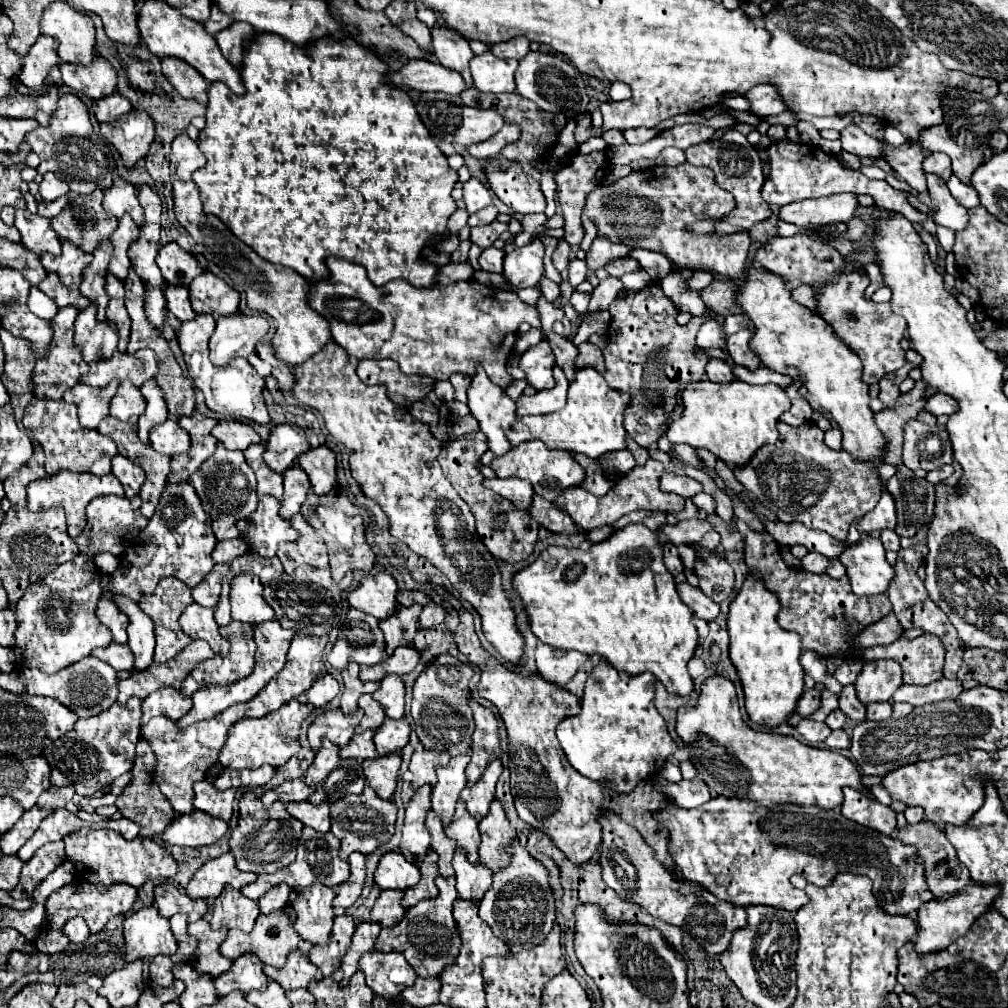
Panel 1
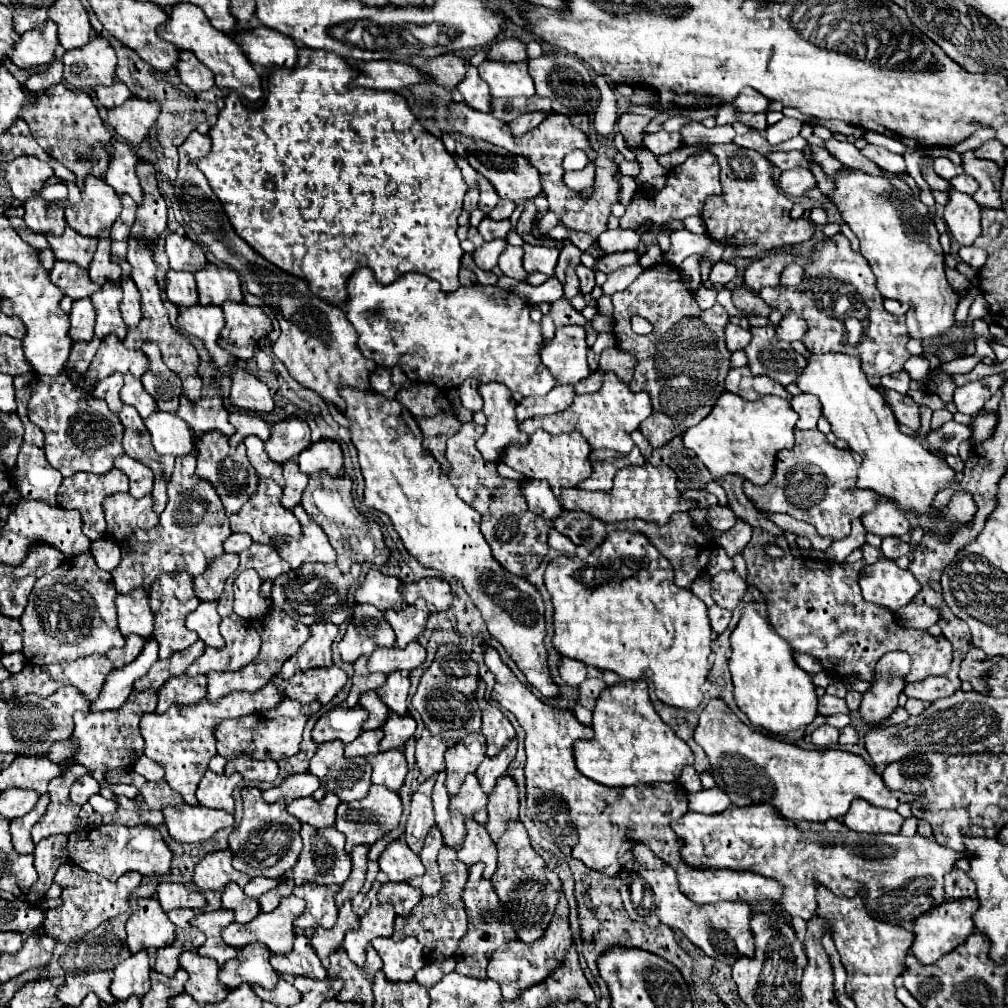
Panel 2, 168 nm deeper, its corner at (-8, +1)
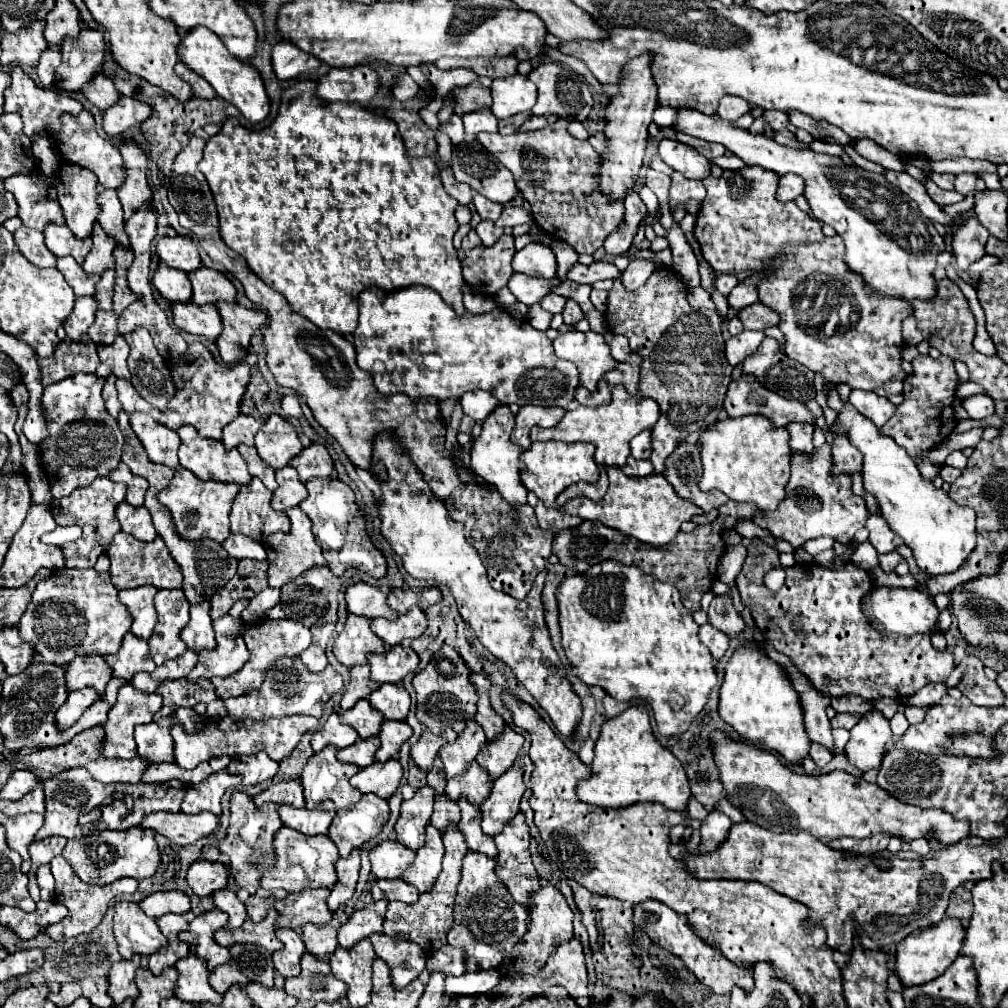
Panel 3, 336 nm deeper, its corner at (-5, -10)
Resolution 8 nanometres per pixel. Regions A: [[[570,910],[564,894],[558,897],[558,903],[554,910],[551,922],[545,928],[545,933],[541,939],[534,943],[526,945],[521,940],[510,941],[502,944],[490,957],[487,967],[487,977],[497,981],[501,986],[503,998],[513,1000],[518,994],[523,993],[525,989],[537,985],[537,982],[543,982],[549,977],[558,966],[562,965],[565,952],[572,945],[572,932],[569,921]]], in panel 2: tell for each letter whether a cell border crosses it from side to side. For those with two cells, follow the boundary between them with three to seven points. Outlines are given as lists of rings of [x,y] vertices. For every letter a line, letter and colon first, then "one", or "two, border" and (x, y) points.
A: one

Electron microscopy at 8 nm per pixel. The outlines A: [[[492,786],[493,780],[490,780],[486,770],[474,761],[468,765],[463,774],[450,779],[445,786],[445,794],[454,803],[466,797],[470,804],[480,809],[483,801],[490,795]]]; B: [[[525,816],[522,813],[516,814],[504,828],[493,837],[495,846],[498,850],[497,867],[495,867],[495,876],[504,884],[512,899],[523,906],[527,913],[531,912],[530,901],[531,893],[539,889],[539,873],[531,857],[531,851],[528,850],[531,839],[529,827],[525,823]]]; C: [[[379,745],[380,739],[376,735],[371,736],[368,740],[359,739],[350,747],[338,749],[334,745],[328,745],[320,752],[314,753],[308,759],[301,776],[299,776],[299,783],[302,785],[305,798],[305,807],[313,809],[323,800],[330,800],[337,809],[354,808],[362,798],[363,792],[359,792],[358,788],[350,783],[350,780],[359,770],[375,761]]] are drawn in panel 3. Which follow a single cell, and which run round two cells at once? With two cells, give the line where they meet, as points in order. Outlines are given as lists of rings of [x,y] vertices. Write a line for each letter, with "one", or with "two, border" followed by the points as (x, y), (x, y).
A: one
B: one
C: two, border (339, 749), (336, 752), (336, 757), (339, 760), (344, 763), (358, 765), (361, 768)

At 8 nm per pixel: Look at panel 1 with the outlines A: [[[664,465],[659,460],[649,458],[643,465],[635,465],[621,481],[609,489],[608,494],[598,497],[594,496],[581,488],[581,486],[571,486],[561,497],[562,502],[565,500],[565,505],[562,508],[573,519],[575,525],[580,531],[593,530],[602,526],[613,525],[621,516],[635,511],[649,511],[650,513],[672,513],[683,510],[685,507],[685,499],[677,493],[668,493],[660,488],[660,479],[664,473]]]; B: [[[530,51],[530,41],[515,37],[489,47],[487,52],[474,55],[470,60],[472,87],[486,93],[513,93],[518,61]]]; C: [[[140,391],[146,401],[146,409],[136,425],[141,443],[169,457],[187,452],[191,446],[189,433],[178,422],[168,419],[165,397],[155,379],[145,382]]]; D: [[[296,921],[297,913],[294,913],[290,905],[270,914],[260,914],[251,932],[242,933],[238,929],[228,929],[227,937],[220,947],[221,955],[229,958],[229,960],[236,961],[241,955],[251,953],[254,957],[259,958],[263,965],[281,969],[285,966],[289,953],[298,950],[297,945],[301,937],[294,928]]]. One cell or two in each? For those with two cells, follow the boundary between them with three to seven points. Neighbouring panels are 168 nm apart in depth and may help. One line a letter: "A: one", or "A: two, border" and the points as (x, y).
A: one
B: two, border (489, 48), (498, 57), (518, 60)
C: two, border (167, 419), (156, 425), (148, 433), (150, 445)
D: one

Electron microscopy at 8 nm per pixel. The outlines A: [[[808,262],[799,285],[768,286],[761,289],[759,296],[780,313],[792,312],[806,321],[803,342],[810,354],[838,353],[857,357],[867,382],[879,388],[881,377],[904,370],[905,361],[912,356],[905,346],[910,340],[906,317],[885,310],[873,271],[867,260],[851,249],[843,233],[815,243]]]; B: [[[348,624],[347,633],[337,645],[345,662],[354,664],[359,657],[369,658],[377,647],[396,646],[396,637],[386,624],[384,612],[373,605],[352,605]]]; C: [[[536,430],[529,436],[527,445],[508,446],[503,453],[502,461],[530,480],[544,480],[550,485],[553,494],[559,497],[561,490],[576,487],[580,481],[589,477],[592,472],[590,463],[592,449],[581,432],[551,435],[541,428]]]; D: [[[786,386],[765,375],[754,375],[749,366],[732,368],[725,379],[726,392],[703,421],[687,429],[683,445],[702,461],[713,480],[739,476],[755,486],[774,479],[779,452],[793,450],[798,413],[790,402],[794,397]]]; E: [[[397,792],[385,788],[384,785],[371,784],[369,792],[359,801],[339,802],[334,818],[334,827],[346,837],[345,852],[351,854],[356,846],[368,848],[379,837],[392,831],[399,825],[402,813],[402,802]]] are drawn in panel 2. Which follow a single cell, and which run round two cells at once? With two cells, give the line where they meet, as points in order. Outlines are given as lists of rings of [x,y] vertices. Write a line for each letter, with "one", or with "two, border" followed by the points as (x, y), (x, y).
A: one
B: one
C: one
D: two, border (726, 392), (733, 392), (747, 400), (755, 400), (764, 394), (775, 394), (790, 401)
E: one

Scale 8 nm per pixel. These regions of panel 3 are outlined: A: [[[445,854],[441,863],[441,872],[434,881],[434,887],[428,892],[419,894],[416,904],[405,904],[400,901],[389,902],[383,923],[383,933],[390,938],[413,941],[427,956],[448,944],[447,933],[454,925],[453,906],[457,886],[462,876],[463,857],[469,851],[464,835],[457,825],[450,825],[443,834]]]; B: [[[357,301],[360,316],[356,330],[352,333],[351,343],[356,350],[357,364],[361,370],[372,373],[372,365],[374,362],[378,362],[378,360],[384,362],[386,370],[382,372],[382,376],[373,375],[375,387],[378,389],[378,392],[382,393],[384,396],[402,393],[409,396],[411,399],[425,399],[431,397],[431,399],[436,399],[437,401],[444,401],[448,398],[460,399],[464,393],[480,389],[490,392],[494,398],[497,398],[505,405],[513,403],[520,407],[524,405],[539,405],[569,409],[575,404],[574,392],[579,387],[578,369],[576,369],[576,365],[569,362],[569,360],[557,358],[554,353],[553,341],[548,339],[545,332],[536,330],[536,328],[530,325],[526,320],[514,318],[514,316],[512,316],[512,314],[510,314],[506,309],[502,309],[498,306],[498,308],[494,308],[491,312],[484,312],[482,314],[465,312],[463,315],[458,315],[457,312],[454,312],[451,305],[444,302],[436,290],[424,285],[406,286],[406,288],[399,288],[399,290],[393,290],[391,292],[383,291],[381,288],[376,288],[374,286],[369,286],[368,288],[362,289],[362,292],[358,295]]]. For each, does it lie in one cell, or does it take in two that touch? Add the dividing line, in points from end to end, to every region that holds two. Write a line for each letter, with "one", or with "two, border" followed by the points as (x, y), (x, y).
A: one
B: one

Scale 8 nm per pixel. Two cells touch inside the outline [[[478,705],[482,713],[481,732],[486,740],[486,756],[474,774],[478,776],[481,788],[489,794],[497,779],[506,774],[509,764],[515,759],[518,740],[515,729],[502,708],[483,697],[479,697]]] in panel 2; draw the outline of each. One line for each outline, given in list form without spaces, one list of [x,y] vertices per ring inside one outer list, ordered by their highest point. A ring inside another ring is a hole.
[[[479,697],[478,705],[482,713],[481,732],[486,740],[486,756],[494,756],[505,746],[505,742],[516,738],[516,732],[502,708],[495,703]]]
[[[510,738],[505,742],[499,753],[494,756],[485,756],[478,770],[475,770],[475,776],[478,776],[479,784],[486,794],[493,791],[494,785],[499,777],[506,774],[509,764],[515,759],[517,753],[517,738]]]

